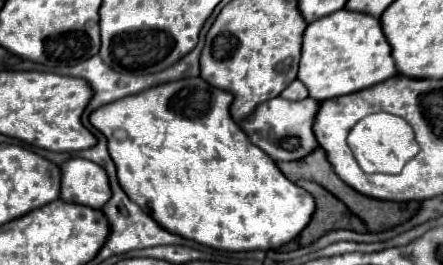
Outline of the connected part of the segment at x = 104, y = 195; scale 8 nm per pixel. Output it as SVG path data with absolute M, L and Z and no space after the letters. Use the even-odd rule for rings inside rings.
M69 158L61 166L61 200L89 208L103 208L111 196L105 170L85 158Z

